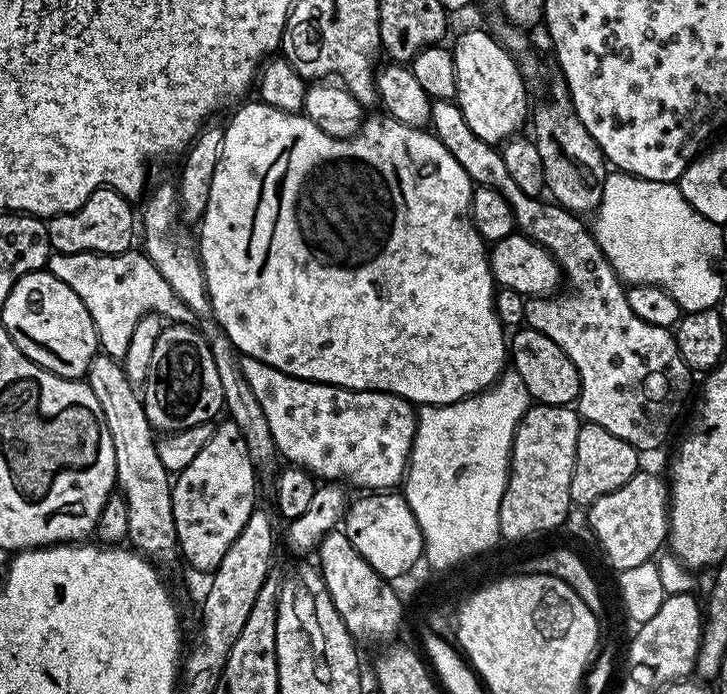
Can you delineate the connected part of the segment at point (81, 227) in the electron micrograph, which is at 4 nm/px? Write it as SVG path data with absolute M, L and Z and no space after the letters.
M99 188L94 190L94 194L90 194L90 198L86 202L82 202L82 206L78 206L78 210L74 210L70 214L58 214L51 217L47 221L48 237L50 238L50 246L53 252L61 252L62 254L82 254L83 252L101 252L102 254L122 254L129 251L133 247L132 235L137 235L138 220L132 217L133 205L122 194L118 194L113 188Z

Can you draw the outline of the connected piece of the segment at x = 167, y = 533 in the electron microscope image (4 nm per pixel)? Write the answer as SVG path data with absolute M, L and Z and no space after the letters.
M98 354L90 362L86 383L94 390L98 406L106 418L110 438L114 441L114 462L116 483L126 498L130 510L130 526L127 543L140 555L148 557L153 564L163 566L178 560L174 510L172 509L173 477L162 466L156 449L157 433L146 418L144 401L137 385L124 373L124 365L115 356Z

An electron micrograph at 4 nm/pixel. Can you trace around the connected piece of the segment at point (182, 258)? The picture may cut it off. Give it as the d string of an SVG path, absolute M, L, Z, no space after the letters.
M175 187L160 188L152 197L150 196L143 201L143 204L145 203L144 220L142 216L143 251L152 259L154 266L158 266L162 278L166 278L166 282L170 282L170 286L182 298L182 302L186 302L188 309L197 317L204 315L207 317L212 311L212 303L208 300L204 267L200 264L197 245L193 241L191 244L187 234L180 229L180 202Z

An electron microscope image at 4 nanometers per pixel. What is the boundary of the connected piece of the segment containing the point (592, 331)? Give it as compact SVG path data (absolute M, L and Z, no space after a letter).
M433 100L430 110L432 135L454 154L454 158L462 165L462 170L472 179L473 185L491 185L500 192L502 198L512 208L515 227L523 235L538 242L558 262L566 287L550 296L533 296L524 306L524 324L538 330L550 338L550 342L558 342L562 350L566 350L566 358L574 362L580 375L580 398L578 411L587 423L602 426L610 430L610 434L622 438L622 442L630 442L637 452L647 454L660 448L668 440L684 403L688 400L688 391L692 388L693 373L686 366L682 354L678 354L675 335L662 326L652 326L634 314L628 301L628 288L616 271L610 266L606 254L602 254L602 246L598 246L592 229L583 224L581 217L575 212L566 210L560 204L548 198L537 198L522 194L518 186L514 186L514 178L506 170L501 149L482 142L466 118L462 118L462 110L455 100Z

